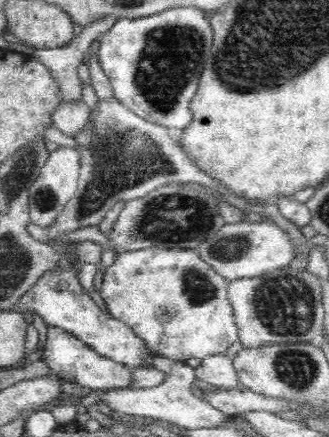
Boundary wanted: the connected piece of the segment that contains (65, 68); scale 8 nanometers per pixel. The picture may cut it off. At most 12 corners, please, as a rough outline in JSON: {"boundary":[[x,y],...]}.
{"boundary":[[114,19],[96,20],[66,45],[34,49],[66,102],[84,102],[78,66]]}

